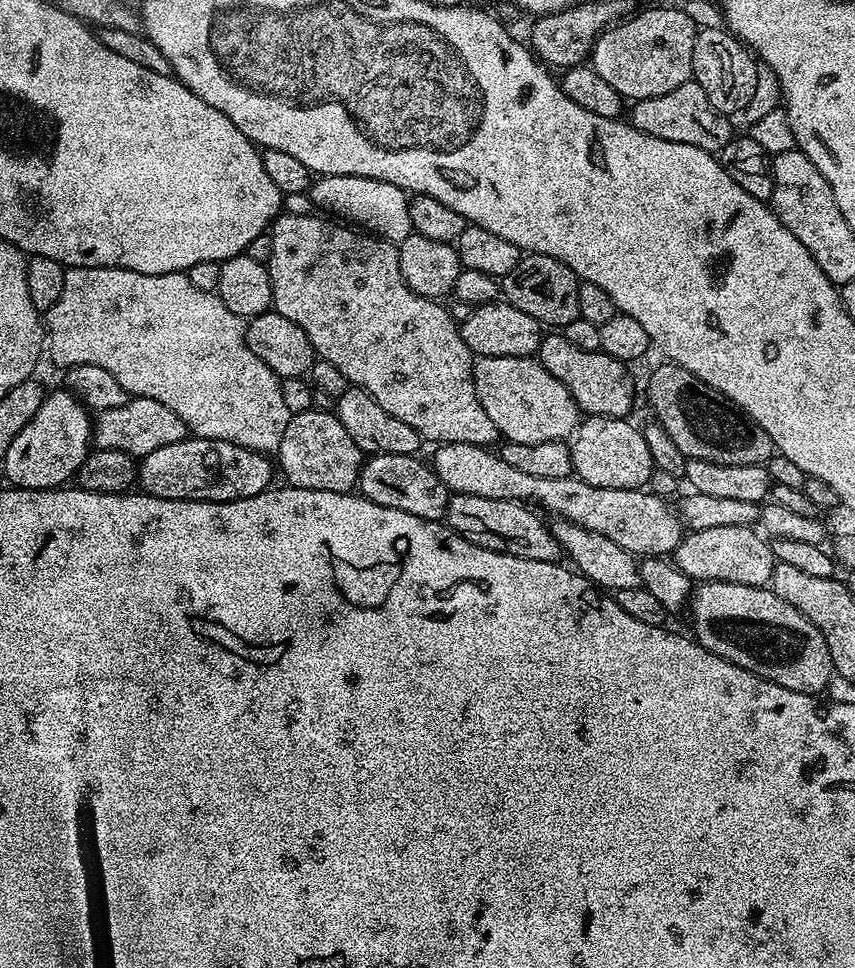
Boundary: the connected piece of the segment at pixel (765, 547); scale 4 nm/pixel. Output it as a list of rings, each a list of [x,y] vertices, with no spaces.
[[[713,526],[711,530],[689,531],[680,539],[674,562],[693,582],[721,580],[759,588],[771,581],[777,564],[771,543],[752,526]]]

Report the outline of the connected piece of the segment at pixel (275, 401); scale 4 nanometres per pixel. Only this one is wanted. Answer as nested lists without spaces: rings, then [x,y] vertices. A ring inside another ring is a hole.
[[[69,268],[64,273],[64,293],[62,298],[46,314],[46,352],[52,355],[54,363],[60,370],[67,370],[74,366],[89,364],[90,366],[102,366],[102,370],[110,370],[118,383],[128,391],[129,397],[145,396],[154,398],[154,402],[162,402],[162,406],[170,406],[182,422],[186,422],[189,433],[193,437],[201,436],[207,440],[221,440],[222,442],[234,442],[234,446],[246,446],[246,450],[254,450],[265,454],[279,453],[282,446],[282,434],[286,434],[286,426],[294,415],[286,410],[286,402],[282,398],[281,377],[274,375],[270,366],[258,358],[250,350],[250,346],[244,337],[245,321],[234,310],[226,310],[216,292],[198,290],[194,282],[190,282],[187,274],[171,272],[170,274],[138,274],[125,268]]]

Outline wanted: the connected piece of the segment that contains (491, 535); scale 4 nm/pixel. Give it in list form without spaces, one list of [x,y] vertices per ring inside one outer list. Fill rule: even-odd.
[[[478,494],[449,495],[446,523],[459,536],[486,550],[526,558],[530,562],[557,563],[561,559],[560,544],[554,538],[551,527],[544,524],[545,517],[537,514],[527,503],[502,498],[478,498]]]

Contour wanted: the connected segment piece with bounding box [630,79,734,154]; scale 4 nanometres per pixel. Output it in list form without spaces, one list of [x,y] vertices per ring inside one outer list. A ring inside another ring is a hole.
[[[688,79],[684,85],[668,94],[662,94],[661,97],[635,101],[631,107],[632,125],[647,136],[666,138],[666,142],[682,142],[686,146],[698,146],[702,150],[718,154],[734,138],[732,124],[728,121],[731,119],[725,113],[714,110],[714,106],[710,106],[706,90],[702,90],[702,86],[698,86],[693,79]]]

